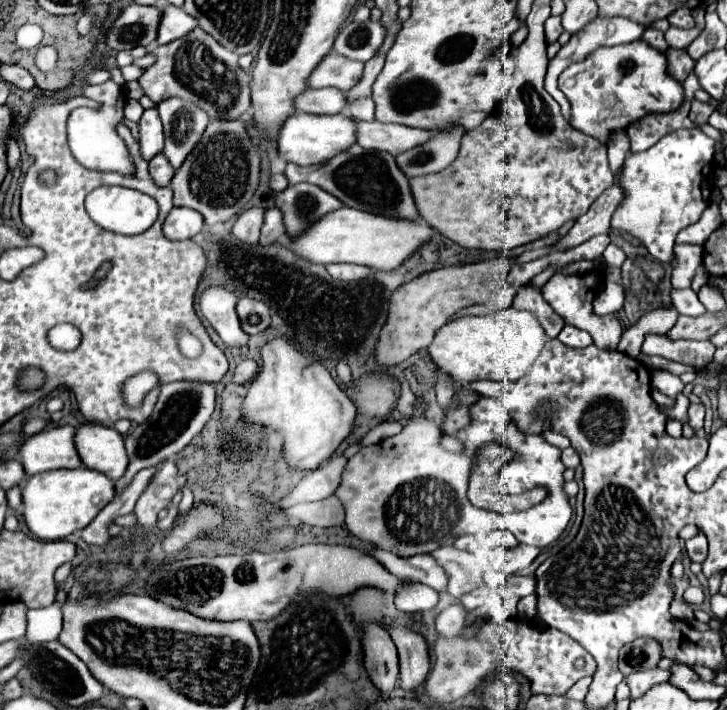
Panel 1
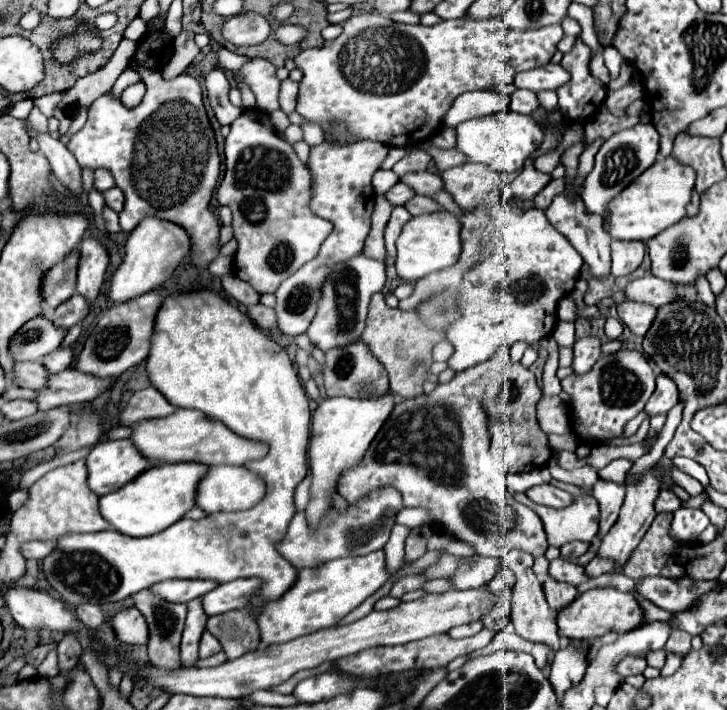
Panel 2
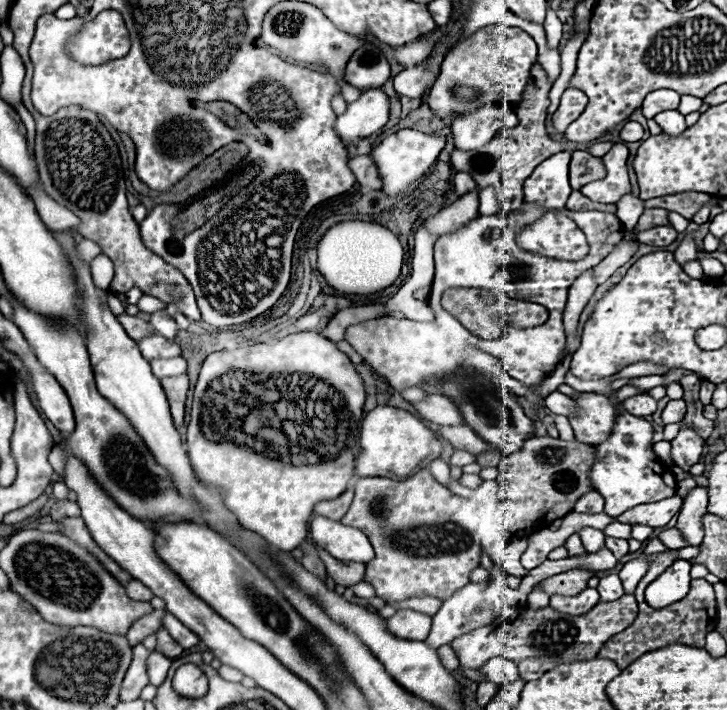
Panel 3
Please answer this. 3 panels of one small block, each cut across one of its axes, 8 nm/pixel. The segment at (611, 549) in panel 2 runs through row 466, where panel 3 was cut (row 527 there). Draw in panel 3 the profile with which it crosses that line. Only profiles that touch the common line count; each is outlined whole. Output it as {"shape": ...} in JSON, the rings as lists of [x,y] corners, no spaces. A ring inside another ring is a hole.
{"shape":[[[670,496],[670,498],[660,500],[660,502],[642,504],[638,508],[632,508],[630,512],[624,512],[622,516],[618,516],[618,522],[622,522],[622,524],[644,524],[644,526],[660,528],[660,526],[666,526],[670,522],[670,518],[680,512],[680,508],[682,508],[682,498]]]}

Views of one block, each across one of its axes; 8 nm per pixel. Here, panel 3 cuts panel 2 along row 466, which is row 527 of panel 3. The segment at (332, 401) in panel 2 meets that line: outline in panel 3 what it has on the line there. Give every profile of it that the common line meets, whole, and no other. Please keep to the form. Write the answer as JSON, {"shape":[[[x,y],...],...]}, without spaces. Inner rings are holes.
{"shape":[[[316,516],[310,522],[310,534],[312,540],[336,560],[354,560],[366,564],[374,558],[374,550],[366,534],[358,528],[350,528],[336,520]]]}

